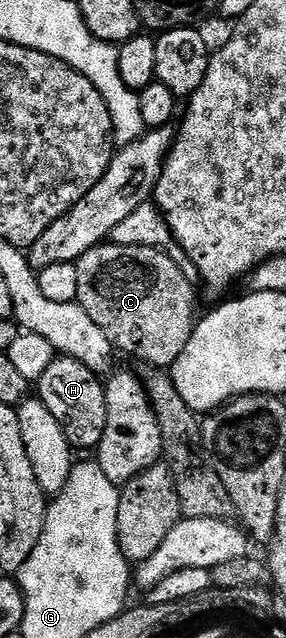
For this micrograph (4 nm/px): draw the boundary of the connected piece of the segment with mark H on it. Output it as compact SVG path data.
M56 357L42 372L38 383L38 396L50 408L50 416L62 424L62 432L66 432L66 440L77 451L95 451L102 440L102 432L106 432L106 396L105 383L101 375L95 374L86 364L73 358Z

